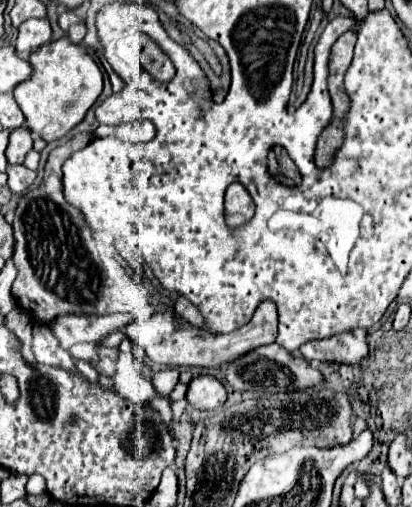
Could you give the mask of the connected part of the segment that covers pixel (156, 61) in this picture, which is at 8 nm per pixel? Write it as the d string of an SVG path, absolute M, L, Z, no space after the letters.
M149 42L149 46L143 48L143 52L141 52L141 66L143 66L143 70L147 70L159 82L169 82L175 76L173 62L153 42Z

